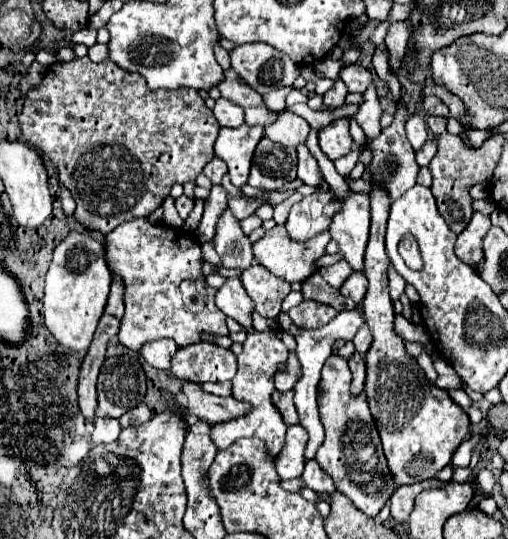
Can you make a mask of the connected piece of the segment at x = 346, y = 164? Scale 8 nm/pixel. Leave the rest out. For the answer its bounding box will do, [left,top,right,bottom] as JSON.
[334,147,358,177]

